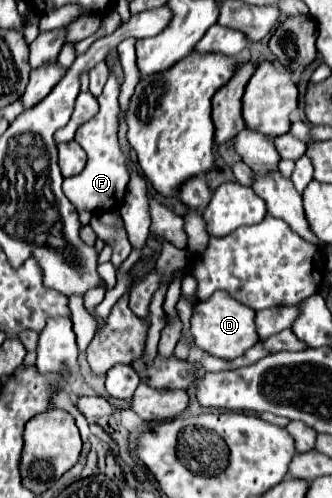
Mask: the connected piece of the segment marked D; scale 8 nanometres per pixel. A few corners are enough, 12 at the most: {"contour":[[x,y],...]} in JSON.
{"contour":[[225,292],[197,302],[191,334],[225,360],[259,342],[255,312]]}

